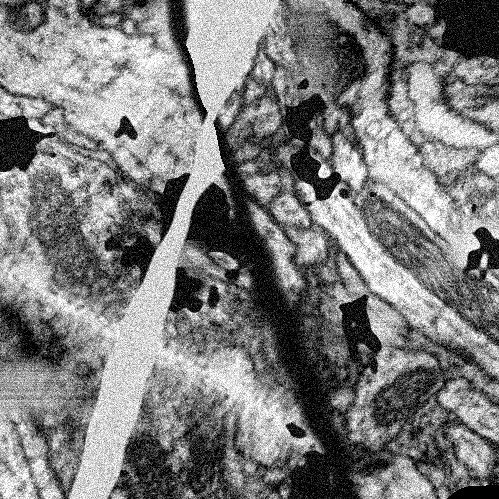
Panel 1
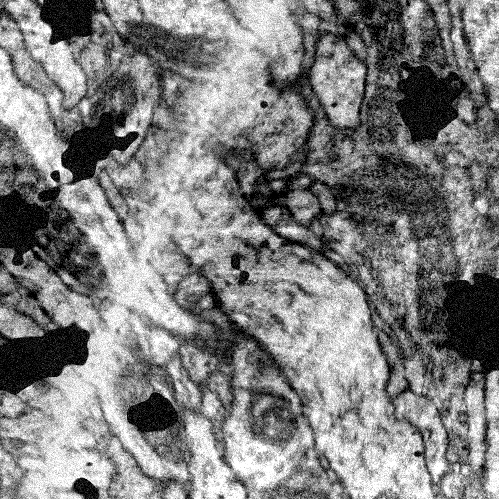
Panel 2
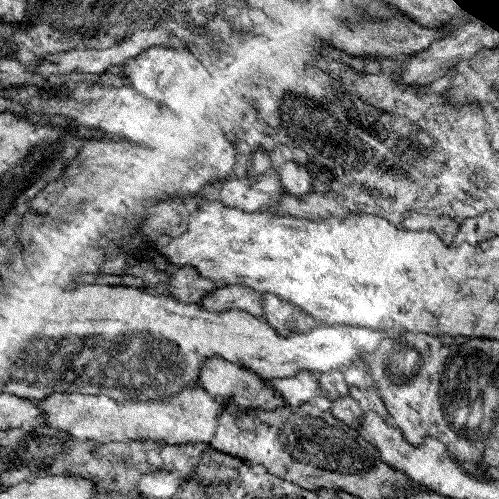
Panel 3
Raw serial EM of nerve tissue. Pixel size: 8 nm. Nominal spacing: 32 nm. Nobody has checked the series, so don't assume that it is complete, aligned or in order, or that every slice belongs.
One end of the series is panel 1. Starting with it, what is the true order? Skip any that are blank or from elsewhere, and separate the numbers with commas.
1, 2, 3

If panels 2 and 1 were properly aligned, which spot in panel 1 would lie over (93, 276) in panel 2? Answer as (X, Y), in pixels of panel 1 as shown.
(368, 207)

